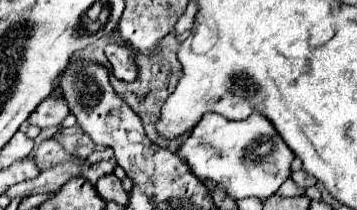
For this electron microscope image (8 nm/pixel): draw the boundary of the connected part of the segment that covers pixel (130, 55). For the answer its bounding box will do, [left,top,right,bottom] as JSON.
[104,43,138,81]

